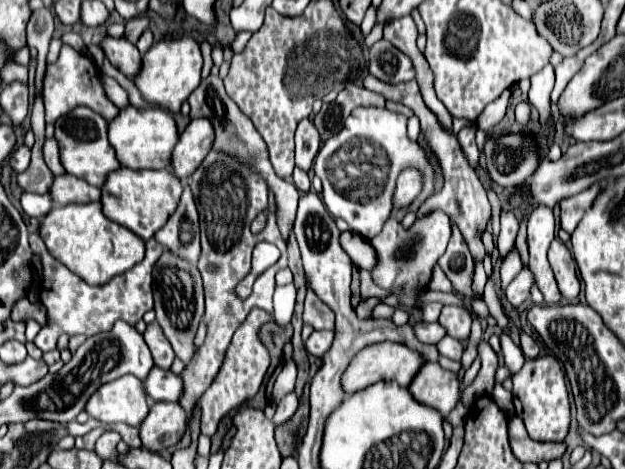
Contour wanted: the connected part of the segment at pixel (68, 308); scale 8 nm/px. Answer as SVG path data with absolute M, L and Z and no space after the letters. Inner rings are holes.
M37 231L29 237L29 243L31 243L33 253L41 255L41 263L43 263L41 301L49 309L49 325L45 329L41 329L39 335L33 339L33 343L41 351L55 349L61 333L69 333L71 337L73 335L91 337L91 335L97 335L101 331L109 331L117 319L123 319L125 323L135 325L149 309L153 309L151 271L153 271L153 265L163 251L163 247L155 239L145 243L145 259L141 263L137 263L133 269L125 271L123 275L117 275L115 279L107 281L107 285L87 285L81 277L71 273L63 263L55 261L47 253Z

